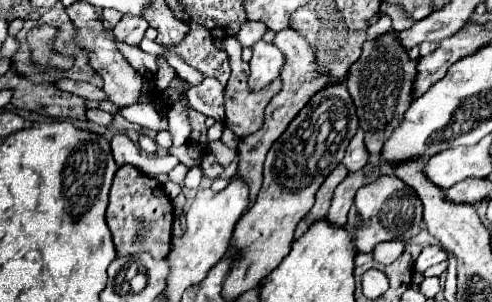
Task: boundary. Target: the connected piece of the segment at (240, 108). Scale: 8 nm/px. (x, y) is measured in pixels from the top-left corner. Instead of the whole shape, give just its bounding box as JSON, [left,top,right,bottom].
[225,37,281,137]

